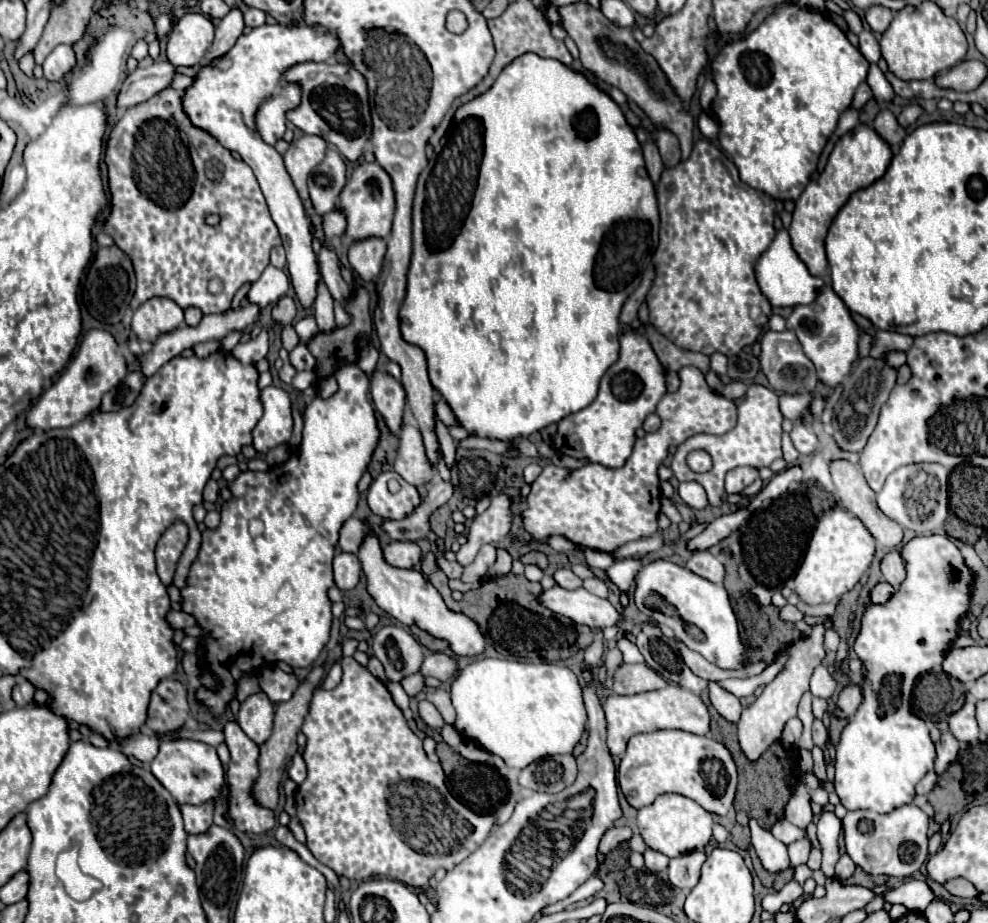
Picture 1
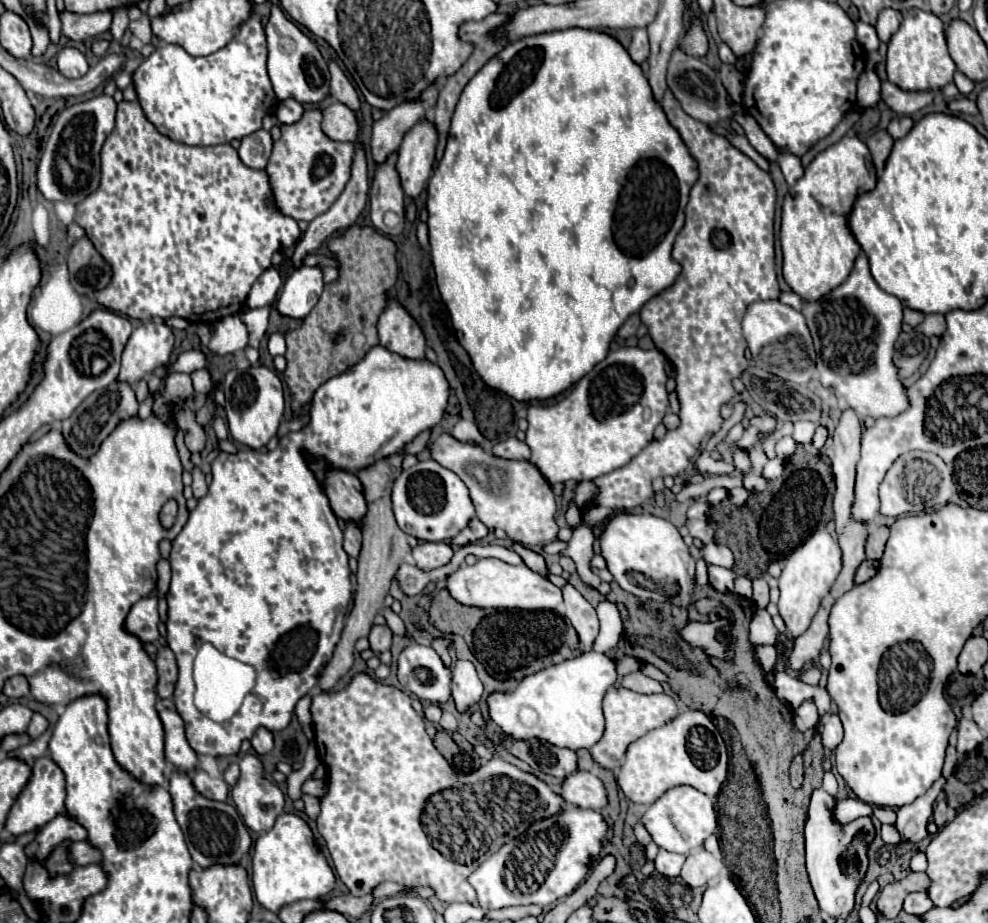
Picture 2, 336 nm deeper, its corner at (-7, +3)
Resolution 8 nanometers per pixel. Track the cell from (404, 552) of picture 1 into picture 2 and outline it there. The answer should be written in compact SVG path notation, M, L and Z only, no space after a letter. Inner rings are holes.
M420 542L414 552L412 552L412 558L414 558L414 564L422 570L432 570L432 568L438 568L438 566L444 566L450 562L452 558L452 548L450 544L446 542Z

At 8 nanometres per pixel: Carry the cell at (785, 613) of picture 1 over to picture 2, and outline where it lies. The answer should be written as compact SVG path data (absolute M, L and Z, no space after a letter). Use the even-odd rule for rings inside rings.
M756 578L754 580L754 596L752 596L752 600L754 600L754 604L760 610L764 610L768 606L768 602L770 602L770 588L768 588L764 578Z

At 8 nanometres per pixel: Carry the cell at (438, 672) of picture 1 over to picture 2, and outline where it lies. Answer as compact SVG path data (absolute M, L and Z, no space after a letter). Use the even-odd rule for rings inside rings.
M456 660L452 668L452 698L458 712L466 712L474 702L478 702L482 692L484 688L474 664L470 664L470 660Z

